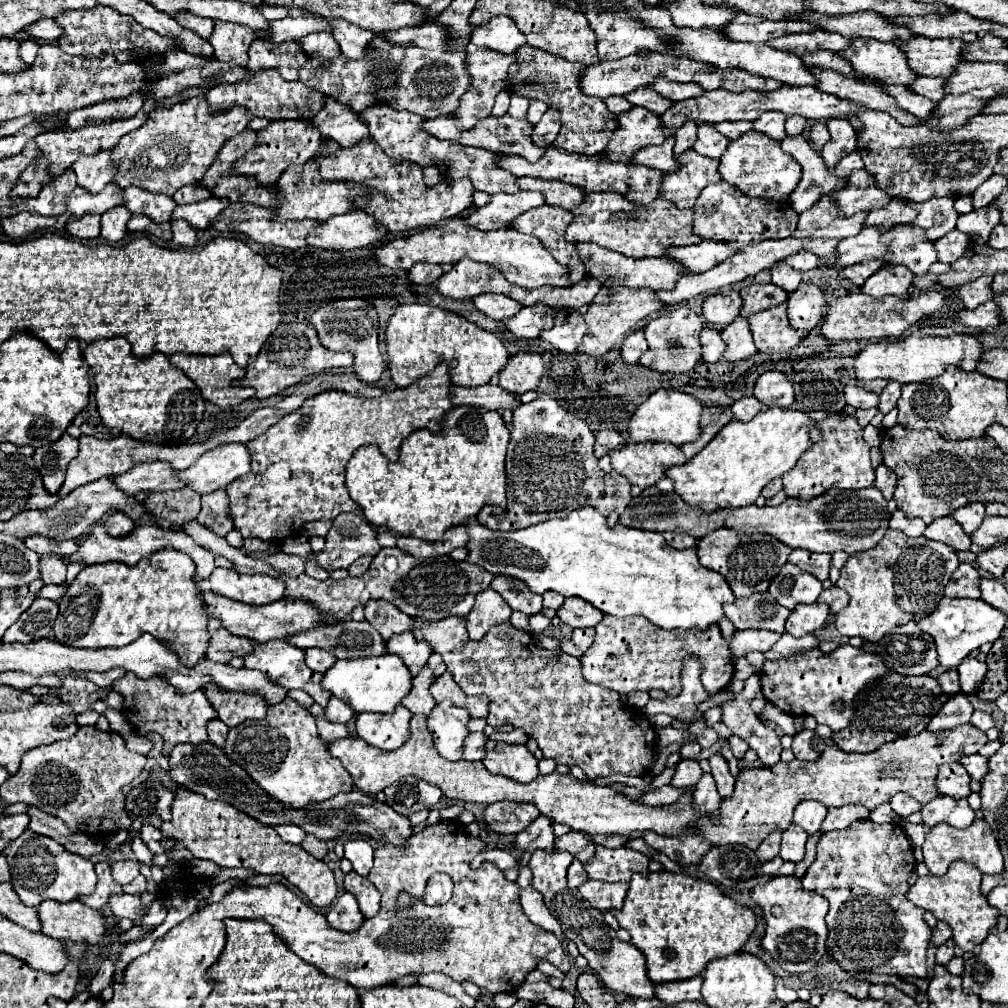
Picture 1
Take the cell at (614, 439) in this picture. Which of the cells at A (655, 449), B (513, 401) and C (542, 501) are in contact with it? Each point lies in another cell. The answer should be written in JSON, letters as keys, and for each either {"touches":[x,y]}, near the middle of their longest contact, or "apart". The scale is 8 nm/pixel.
{"A":{"touches":[617,449]},"B":"apart","C":{"touches":[593,446]}}

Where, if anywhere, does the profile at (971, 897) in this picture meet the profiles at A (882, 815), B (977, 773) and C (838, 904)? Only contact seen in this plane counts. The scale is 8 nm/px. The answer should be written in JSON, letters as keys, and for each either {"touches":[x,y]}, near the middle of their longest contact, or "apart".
{"A":"apart","B":"apart","C":{"touches":[911,900]}}

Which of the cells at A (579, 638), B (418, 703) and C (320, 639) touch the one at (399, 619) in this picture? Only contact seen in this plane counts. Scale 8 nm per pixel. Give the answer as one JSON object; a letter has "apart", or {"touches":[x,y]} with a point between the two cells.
{"A":"apart","B":"apart","C":{"touches":[376,629]}}

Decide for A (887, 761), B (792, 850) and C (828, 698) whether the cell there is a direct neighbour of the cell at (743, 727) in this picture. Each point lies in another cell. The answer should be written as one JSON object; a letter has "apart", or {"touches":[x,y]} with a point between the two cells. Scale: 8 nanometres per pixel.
{"A":{"touches":[773,764]},"B":"apart","C":{"touches":[760,682]}}

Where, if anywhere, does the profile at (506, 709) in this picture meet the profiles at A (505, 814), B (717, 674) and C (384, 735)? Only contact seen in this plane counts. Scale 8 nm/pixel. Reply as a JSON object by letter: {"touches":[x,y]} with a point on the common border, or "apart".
{"A":"apart","B":{"touches":[594,683]},"C":"apart"}

